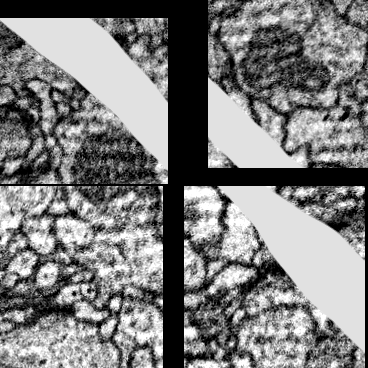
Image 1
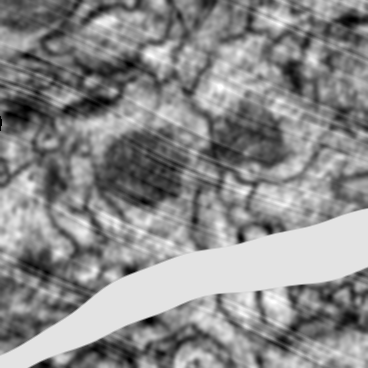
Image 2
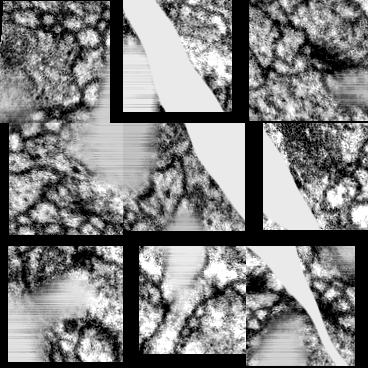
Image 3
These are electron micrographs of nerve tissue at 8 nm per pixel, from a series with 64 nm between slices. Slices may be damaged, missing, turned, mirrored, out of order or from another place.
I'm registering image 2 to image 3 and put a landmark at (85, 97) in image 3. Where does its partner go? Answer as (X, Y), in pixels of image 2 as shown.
(313, 99)

